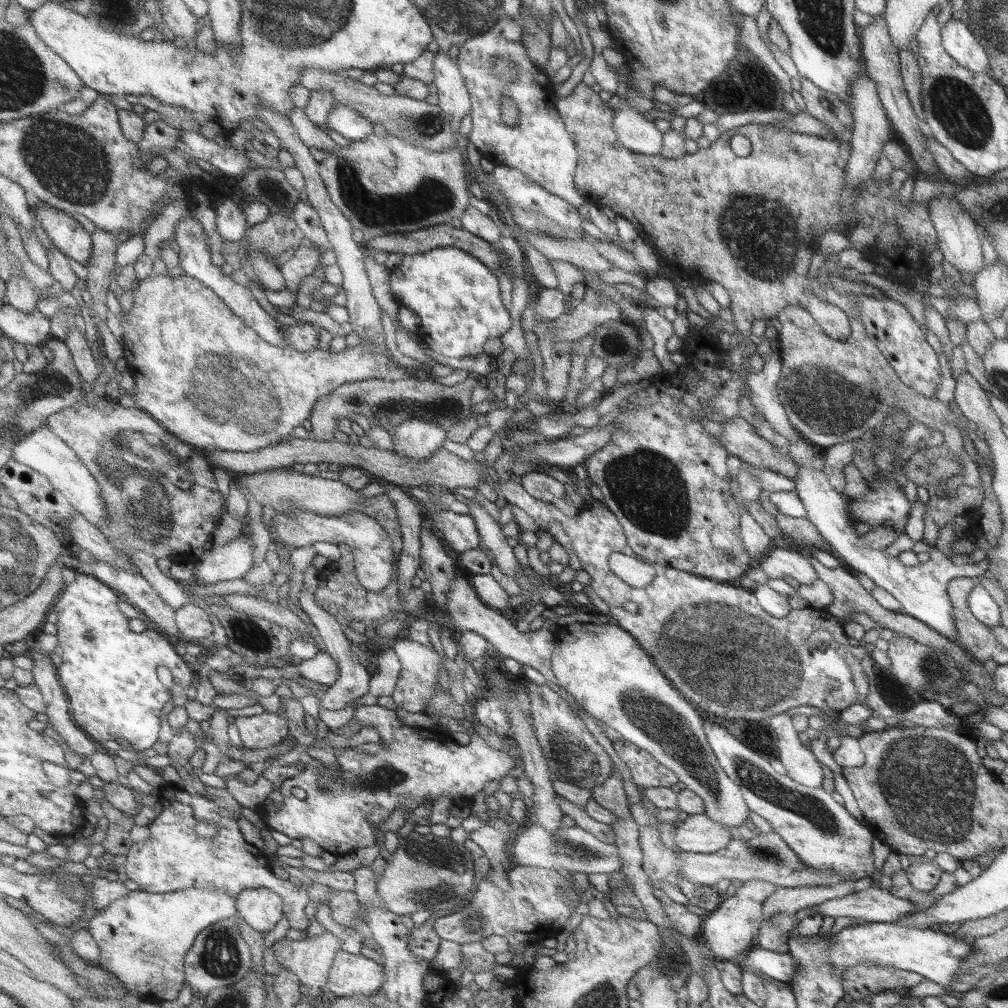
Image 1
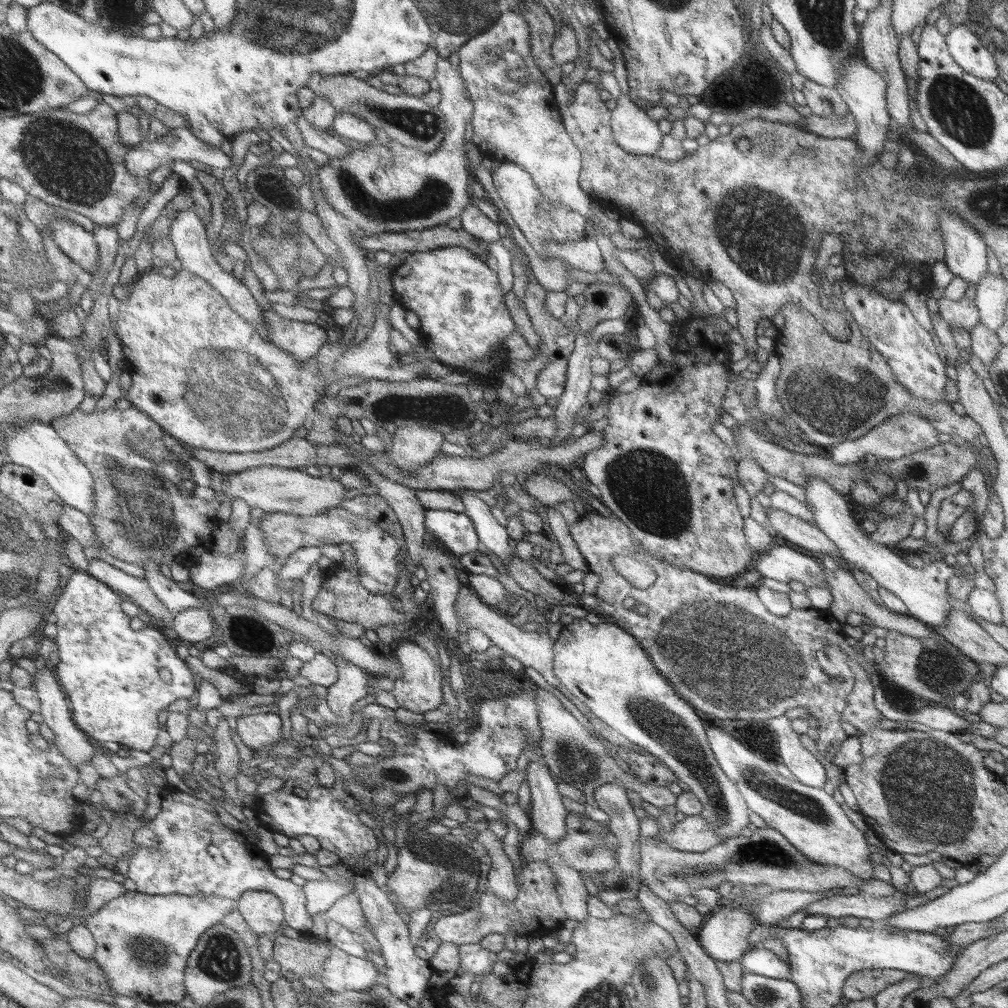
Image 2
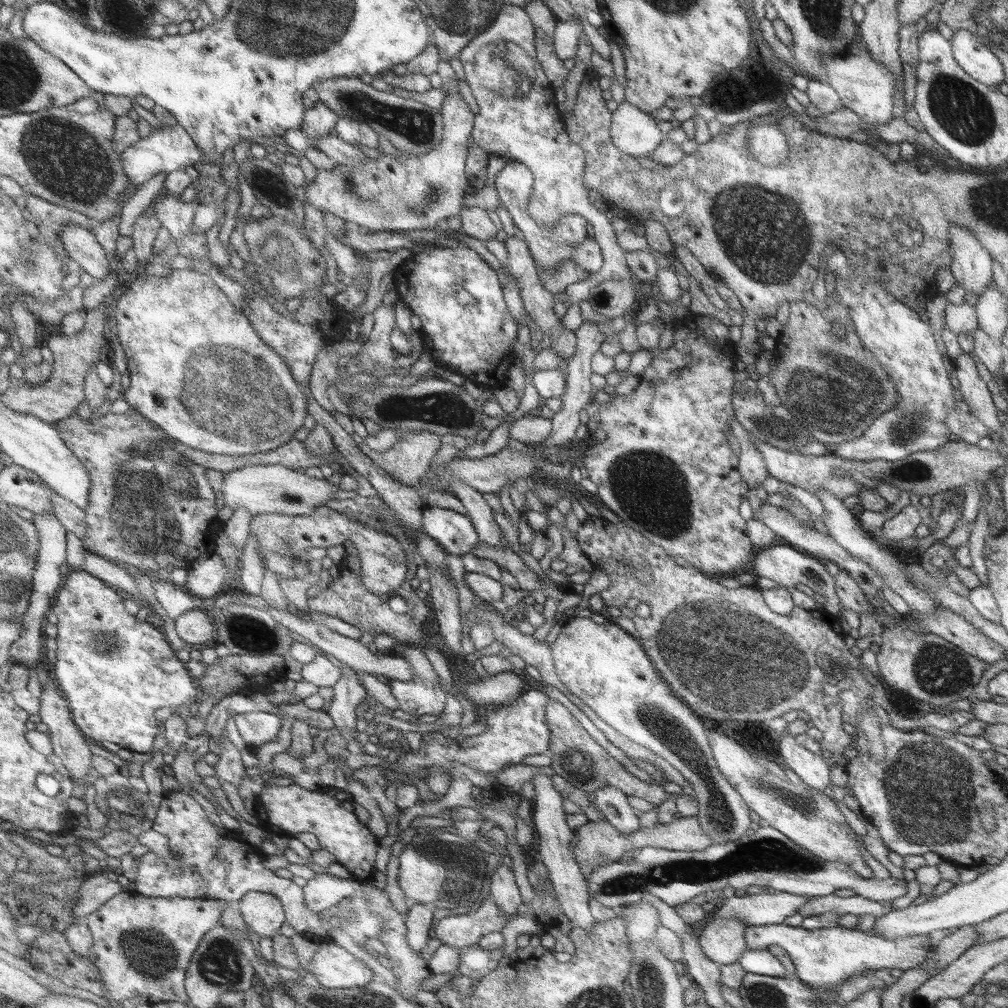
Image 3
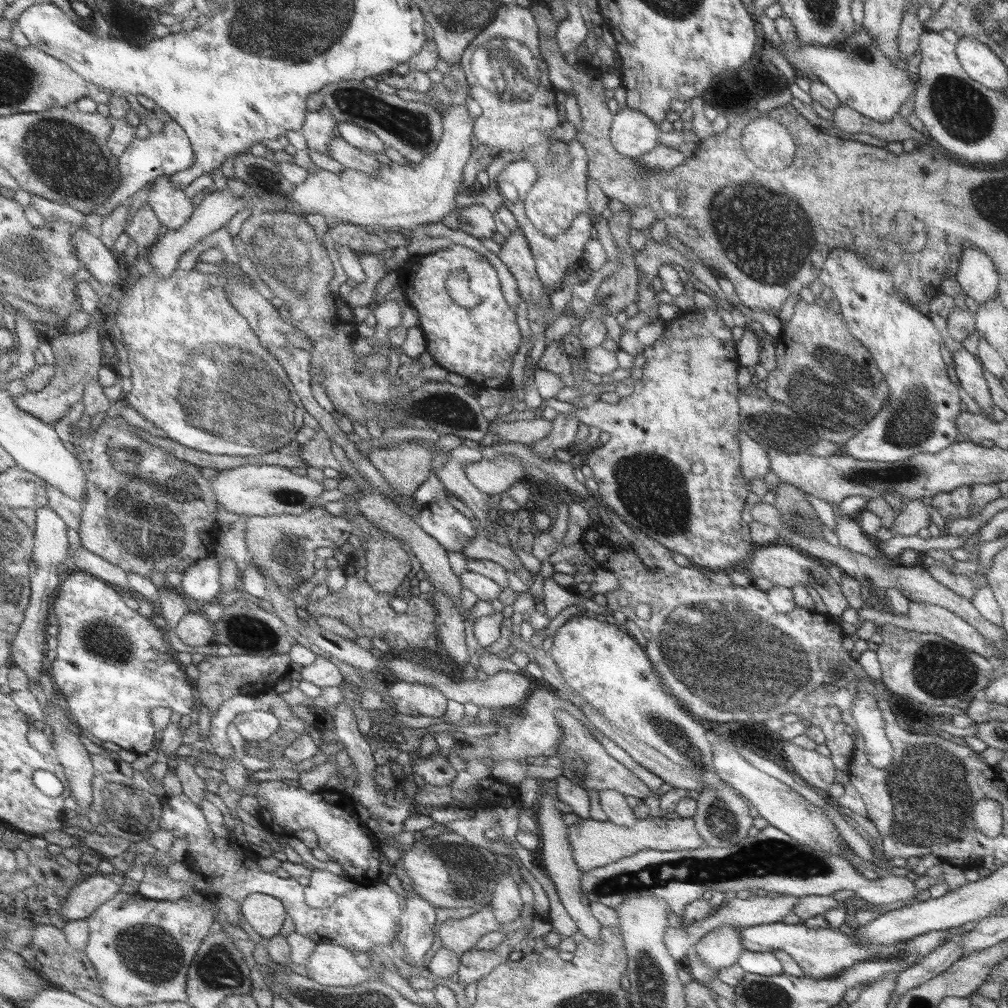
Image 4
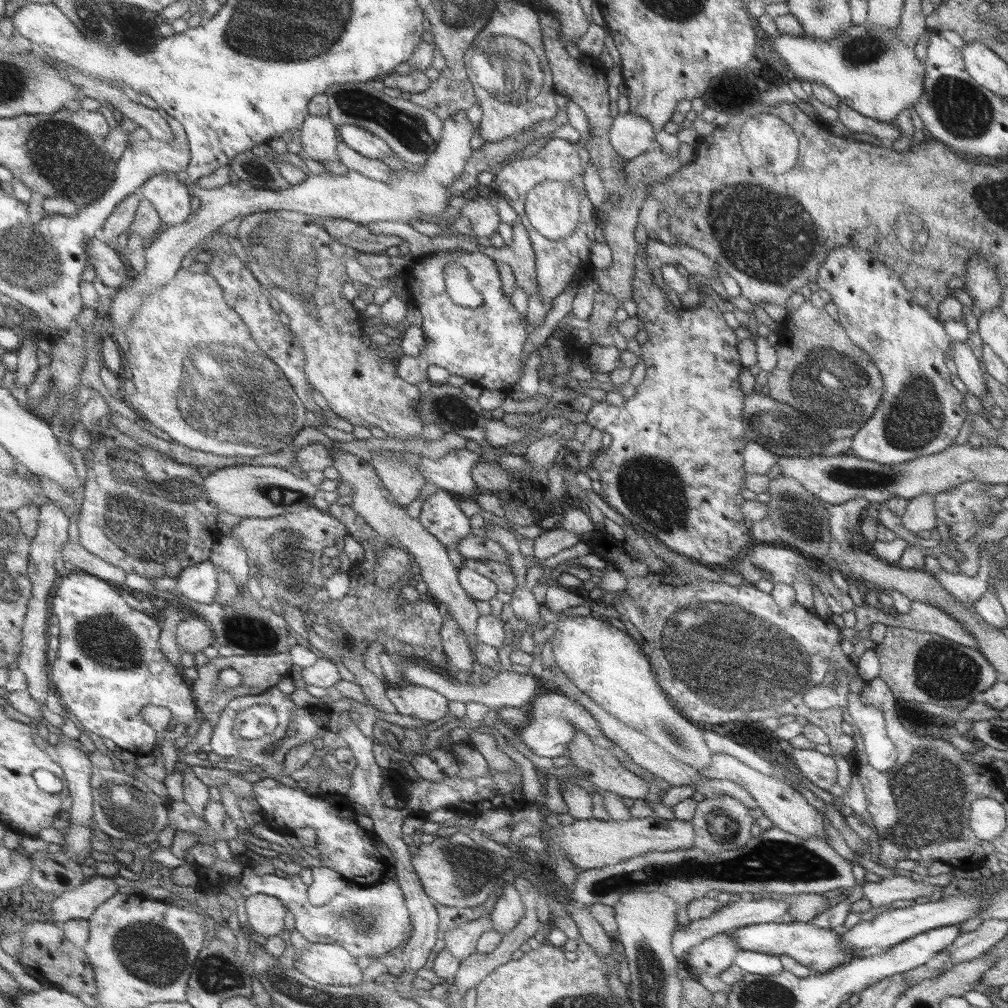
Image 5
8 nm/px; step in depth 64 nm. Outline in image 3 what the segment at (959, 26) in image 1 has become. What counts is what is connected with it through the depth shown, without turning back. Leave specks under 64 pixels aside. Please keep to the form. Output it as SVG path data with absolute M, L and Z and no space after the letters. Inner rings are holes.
M965 29L953 31L949 37L953 60L973 80L984 85L999 86L1003 68L993 54L973 33Z

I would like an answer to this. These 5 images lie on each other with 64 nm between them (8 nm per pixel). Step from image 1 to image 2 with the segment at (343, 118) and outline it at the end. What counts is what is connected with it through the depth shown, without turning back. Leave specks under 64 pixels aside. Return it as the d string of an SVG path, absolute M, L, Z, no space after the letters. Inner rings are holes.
M351 112L337 113L333 121L333 131L347 140L353 140L362 146L375 144L375 127L369 121L353 115Z

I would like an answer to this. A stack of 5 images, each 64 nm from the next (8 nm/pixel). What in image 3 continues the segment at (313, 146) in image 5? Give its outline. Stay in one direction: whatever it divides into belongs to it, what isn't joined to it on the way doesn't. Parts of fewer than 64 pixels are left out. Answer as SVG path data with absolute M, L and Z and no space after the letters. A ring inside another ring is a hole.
M319 102L317 106L307 109L303 127L300 129L309 139L320 140L335 133L339 113L329 108L325 103Z

